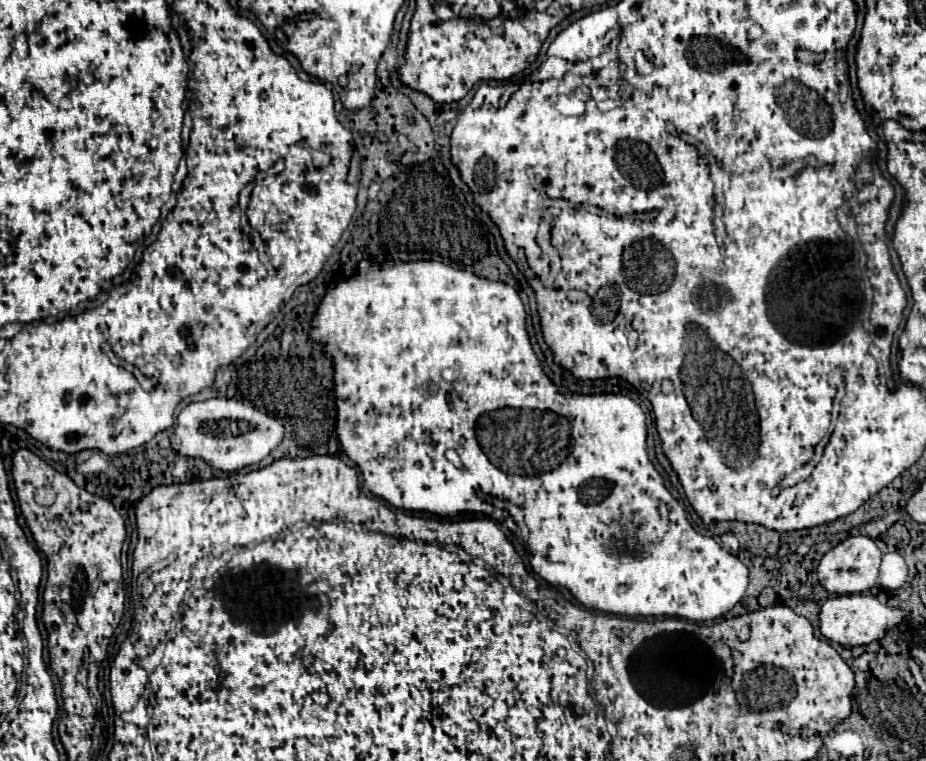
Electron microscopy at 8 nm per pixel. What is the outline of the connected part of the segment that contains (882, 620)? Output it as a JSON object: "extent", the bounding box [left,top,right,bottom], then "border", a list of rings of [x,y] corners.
{"extent":[820,594,904,646],"border":[[[852,594],[852,596],[836,596],[828,598],[820,610],[820,632],[832,642],[842,646],[862,646],[878,640],[888,626],[896,626],[902,622],[904,612],[884,604],[880,598],[866,596],[866,594]]]}

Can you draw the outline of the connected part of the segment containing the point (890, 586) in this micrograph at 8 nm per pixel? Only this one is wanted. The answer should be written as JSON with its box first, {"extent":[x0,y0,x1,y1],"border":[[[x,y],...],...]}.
{"extent":[880,552,908,590],"border":[[[888,552],[882,556],[880,586],[884,590],[898,590],[906,582],[906,576],[908,576],[908,568],[898,552]]]}

